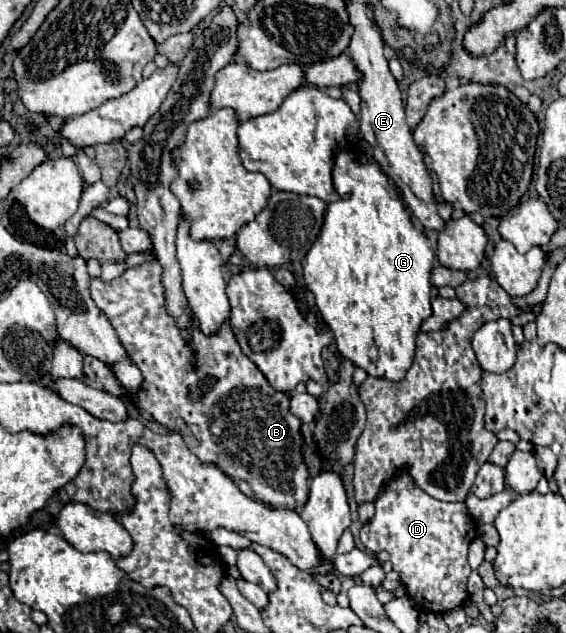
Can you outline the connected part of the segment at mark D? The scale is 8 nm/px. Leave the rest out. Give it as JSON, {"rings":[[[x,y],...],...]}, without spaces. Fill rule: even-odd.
{"rings":[[[406,474],[388,482],[388,490],[376,500],[374,518],[362,526],[360,540],[370,552],[386,550],[394,570],[400,574],[408,596],[422,612],[448,612],[468,598],[466,580],[470,576],[468,546],[476,538],[476,524],[466,504],[446,504],[428,498],[412,486]]]}

